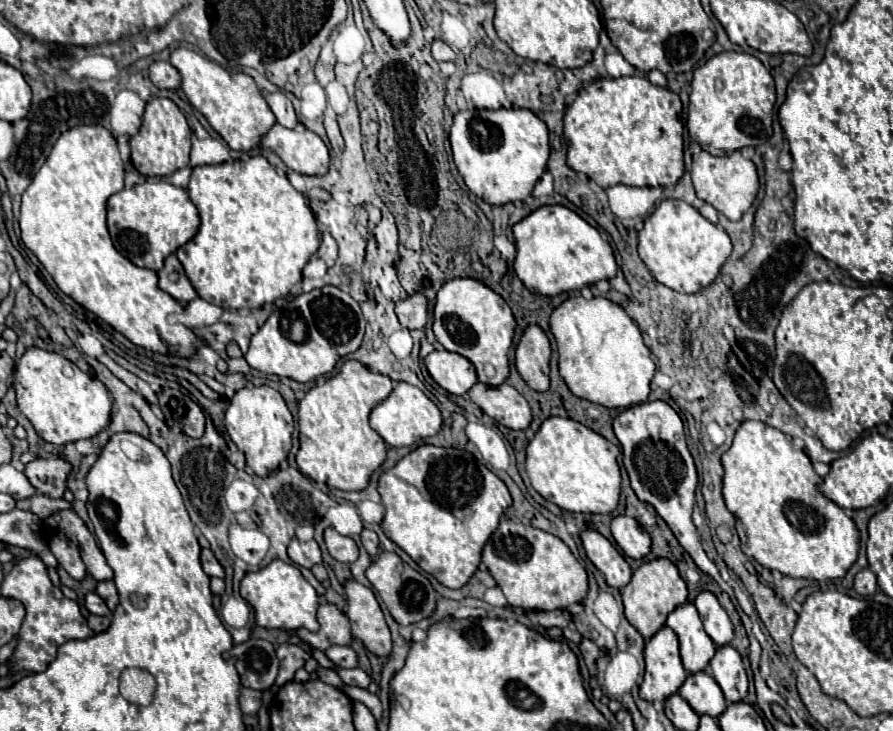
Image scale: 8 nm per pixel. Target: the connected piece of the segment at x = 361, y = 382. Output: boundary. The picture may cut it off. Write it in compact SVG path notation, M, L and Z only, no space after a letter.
M358 360L342 364L340 374L324 384L310 388L300 400L298 428L300 450L296 462L302 474L314 482L324 482L338 490L364 490L370 484L370 476L386 460L386 442L370 428L370 412L384 402L394 390L390 376L368 370Z

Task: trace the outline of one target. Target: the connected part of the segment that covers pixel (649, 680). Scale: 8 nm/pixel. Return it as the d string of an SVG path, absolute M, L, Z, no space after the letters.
M662 626L644 646L646 672L640 684L640 696L648 702L664 700L670 692L676 692L686 680L686 670L678 652L678 638L674 630Z

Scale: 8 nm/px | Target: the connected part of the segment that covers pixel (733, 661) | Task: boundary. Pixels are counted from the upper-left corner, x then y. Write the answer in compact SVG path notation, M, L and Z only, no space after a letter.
M730 644L718 646L714 658L710 660L710 672L718 680L728 704L734 700L742 700L746 696L748 678L736 648L732 648Z

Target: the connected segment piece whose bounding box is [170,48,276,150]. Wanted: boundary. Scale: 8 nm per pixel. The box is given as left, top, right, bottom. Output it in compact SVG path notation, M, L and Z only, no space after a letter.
M176 48L170 56L170 64L180 70L182 90L190 104L206 116L210 126L226 140L232 150L250 150L260 146L264 134L268 134L276 124L276 116L252 76L244 72L230 74L206 56L186 48Z

